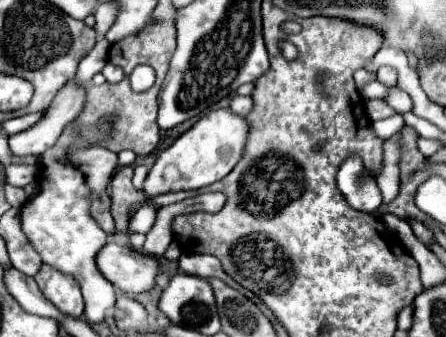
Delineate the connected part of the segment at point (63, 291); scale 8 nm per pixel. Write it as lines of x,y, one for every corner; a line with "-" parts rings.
42,266
34,276
40,292
50,300
62,314
80,318
84,312
84,300
80,294
80,286
72,276
66,276
52,266

